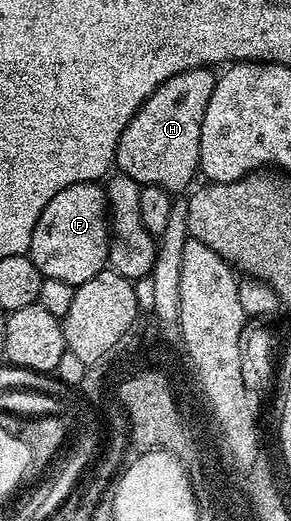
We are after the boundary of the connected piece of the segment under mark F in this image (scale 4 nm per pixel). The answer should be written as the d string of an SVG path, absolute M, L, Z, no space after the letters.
M100 183L76 184L59 190L39 214L35 234L27 253L42 277L59 278L74 286L95 278L106 271L109 258L109 218L105 202L105 189Z

